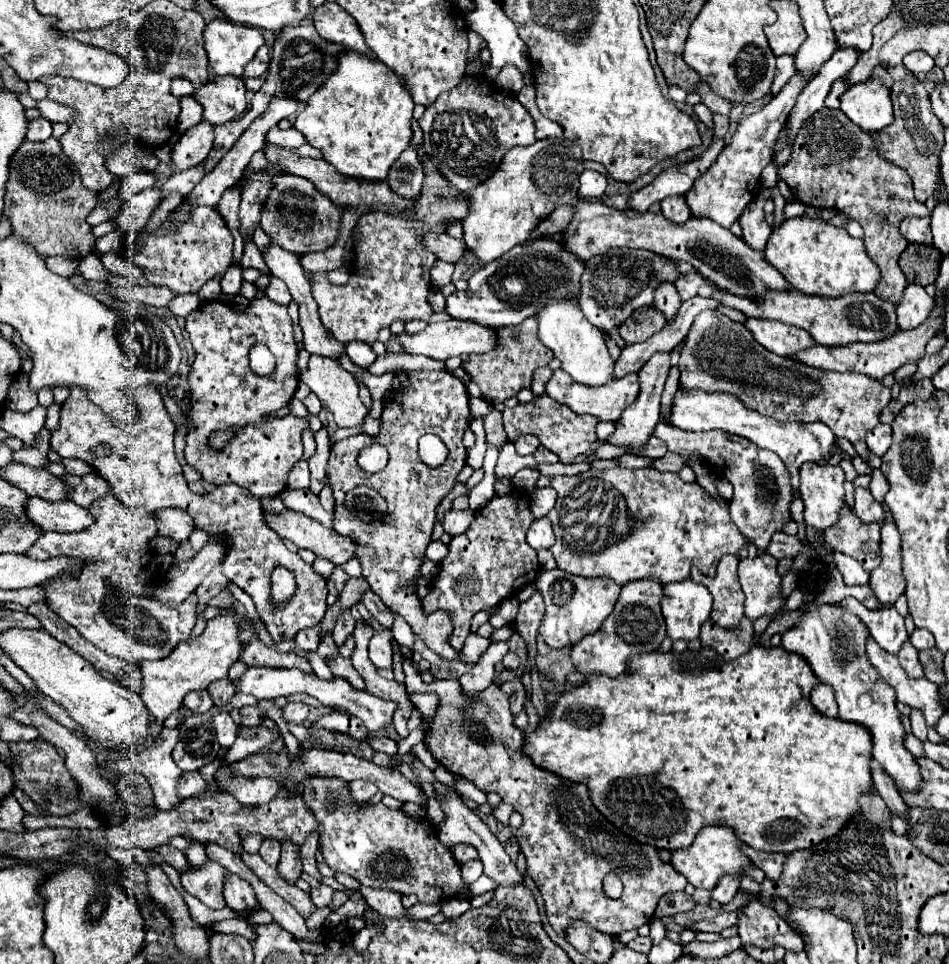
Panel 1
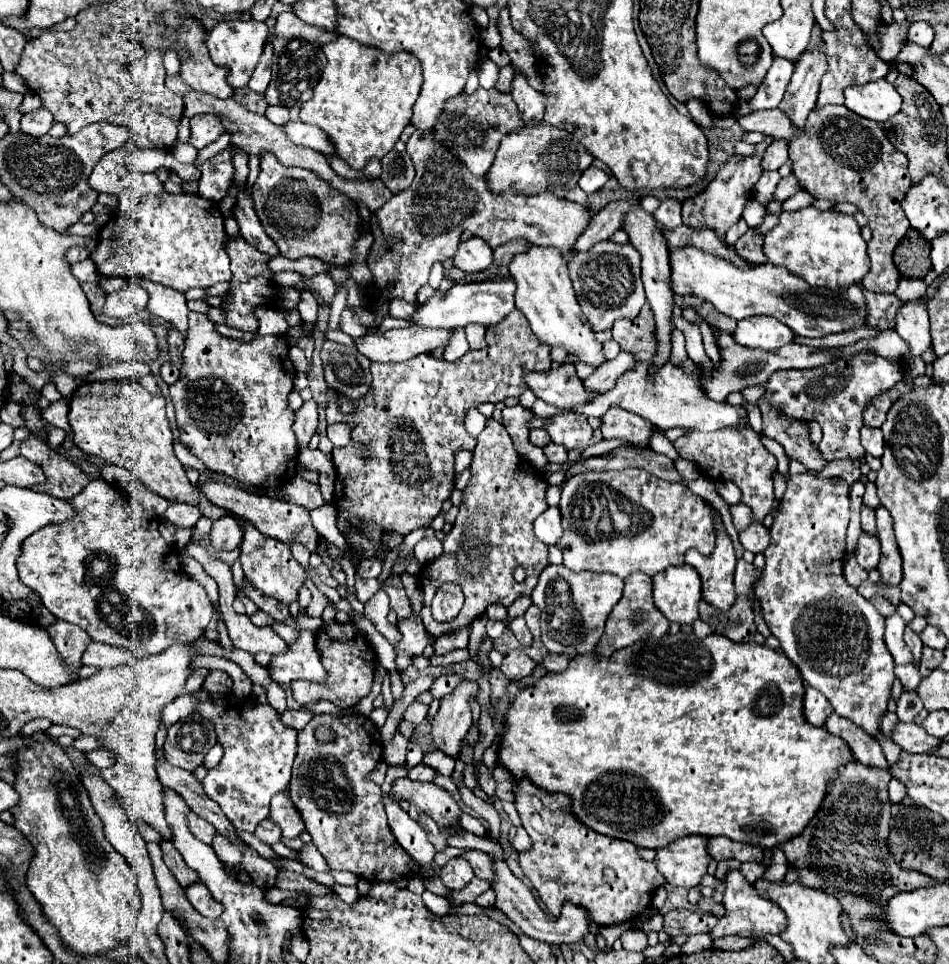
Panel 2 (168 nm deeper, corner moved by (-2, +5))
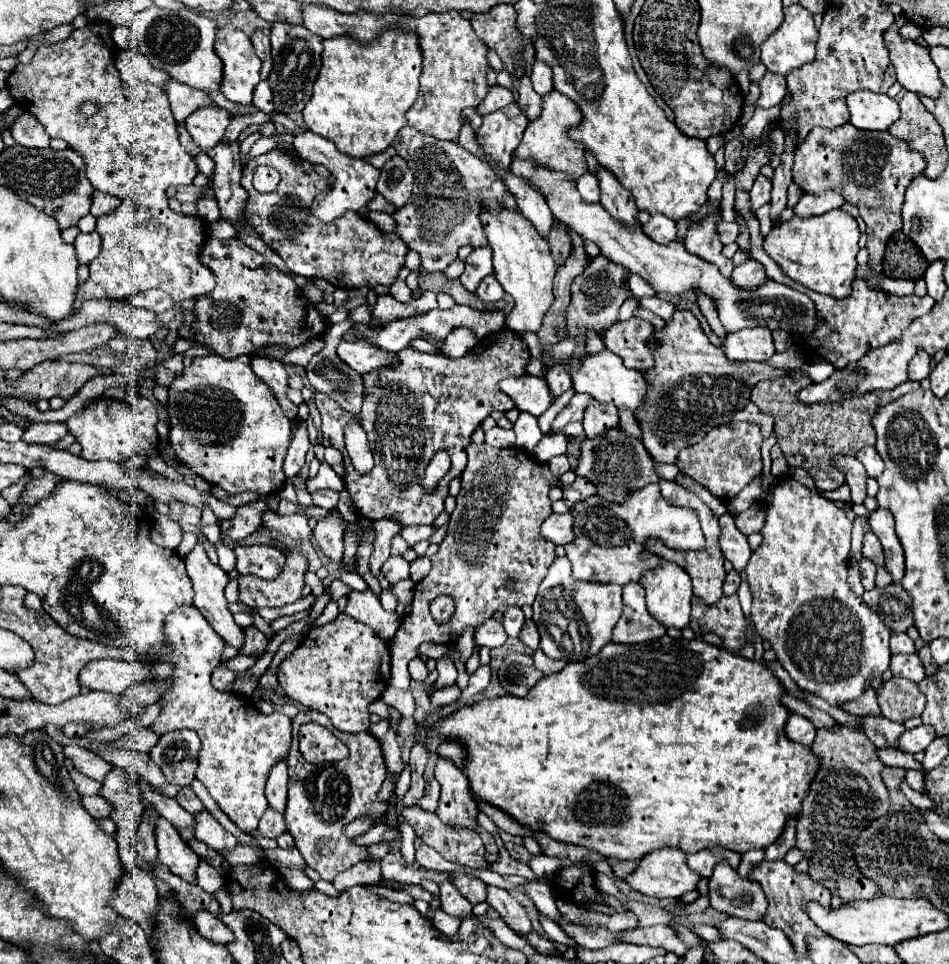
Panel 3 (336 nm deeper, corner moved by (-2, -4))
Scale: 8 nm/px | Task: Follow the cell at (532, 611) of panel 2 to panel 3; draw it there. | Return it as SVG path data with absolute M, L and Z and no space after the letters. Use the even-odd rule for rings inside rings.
M526 620L526 622L524 622L524 626L522 626L520 634L518 634L518 640L520 640L524 646L528 646L528 648L532 648L532 650L538 650L540 636L538 636L536 624L534 624L532 620Z

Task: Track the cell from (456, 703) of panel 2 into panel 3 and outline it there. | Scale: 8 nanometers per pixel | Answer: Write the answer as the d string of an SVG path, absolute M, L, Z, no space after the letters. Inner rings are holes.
M440 756L436 762L436 780L440 782L438 818L452 828L476 830L478 804L468 796L468 780L460 768L452 760Z

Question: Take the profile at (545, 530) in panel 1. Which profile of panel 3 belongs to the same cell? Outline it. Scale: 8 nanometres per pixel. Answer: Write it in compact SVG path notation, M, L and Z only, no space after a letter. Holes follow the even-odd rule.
M550 514L542 524L542 536L554 544L568 544L574 540L574 516L566 514Z

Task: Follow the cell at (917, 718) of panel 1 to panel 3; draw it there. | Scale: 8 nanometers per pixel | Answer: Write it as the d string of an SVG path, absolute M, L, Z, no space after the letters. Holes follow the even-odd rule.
M892 676L890 680L884 680L876 694L882 716L900 724L908 718L920 716L926 704L926 696L920 692L918 684L906 678Z

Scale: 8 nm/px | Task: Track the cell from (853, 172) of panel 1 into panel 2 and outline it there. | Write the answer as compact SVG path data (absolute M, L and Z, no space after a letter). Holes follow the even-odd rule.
M826 105L822 109L812 109L806 125L800 129L796 129L780 109L758 111L748 117L740 117L738 123L744 131L786 137L788 141L792 139L792 173L798 179L800 187L816 199L828 199L832 203L854 203L864 213L872 229L872 239L868 241L868 255L872 265L862 285L872 293L894 293L902 277L896 271L892 255L902 235L910 229L900 203L912 187L912 181L906 155L896 151L882 125L848 111L844 105Z

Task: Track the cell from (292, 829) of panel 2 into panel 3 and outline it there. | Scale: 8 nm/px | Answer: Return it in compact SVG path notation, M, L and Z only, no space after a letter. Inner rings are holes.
M280 760L278 764L272 766L268 780L266 780L268 804L276 808L278 812L284 812L286 792L288 792L288 770L286 770L286 760Z

